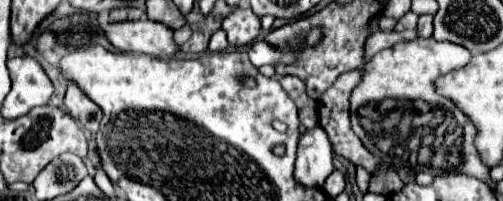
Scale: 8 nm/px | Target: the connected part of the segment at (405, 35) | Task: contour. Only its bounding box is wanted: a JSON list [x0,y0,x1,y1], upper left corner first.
[363,31,417,63]

